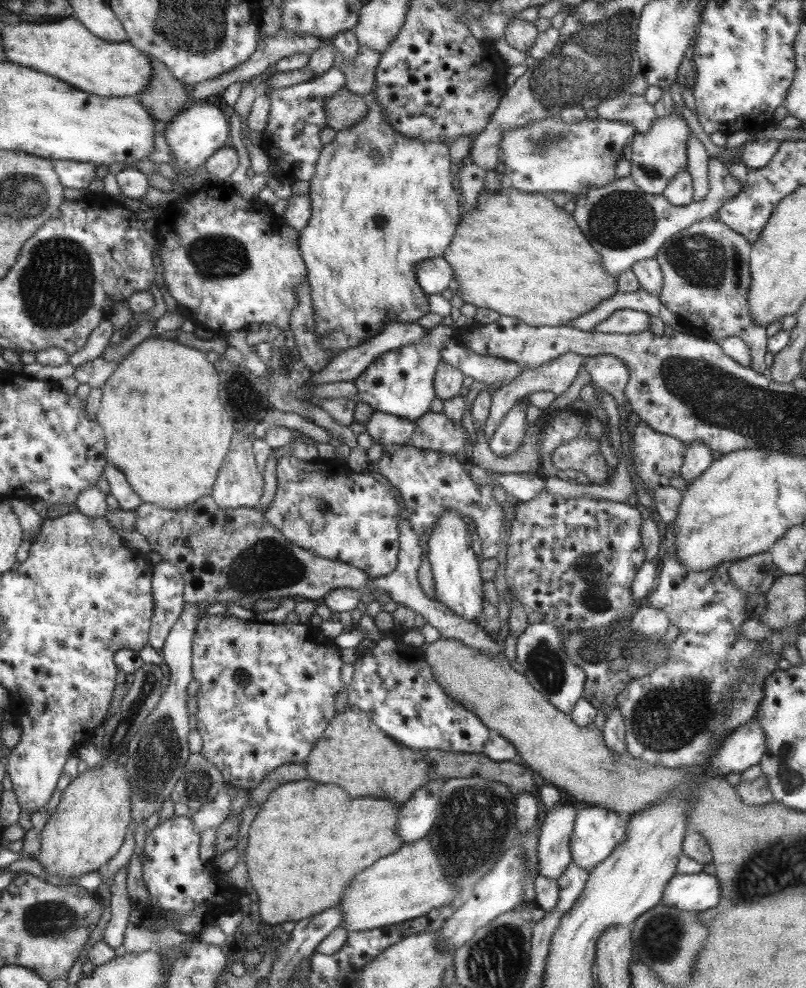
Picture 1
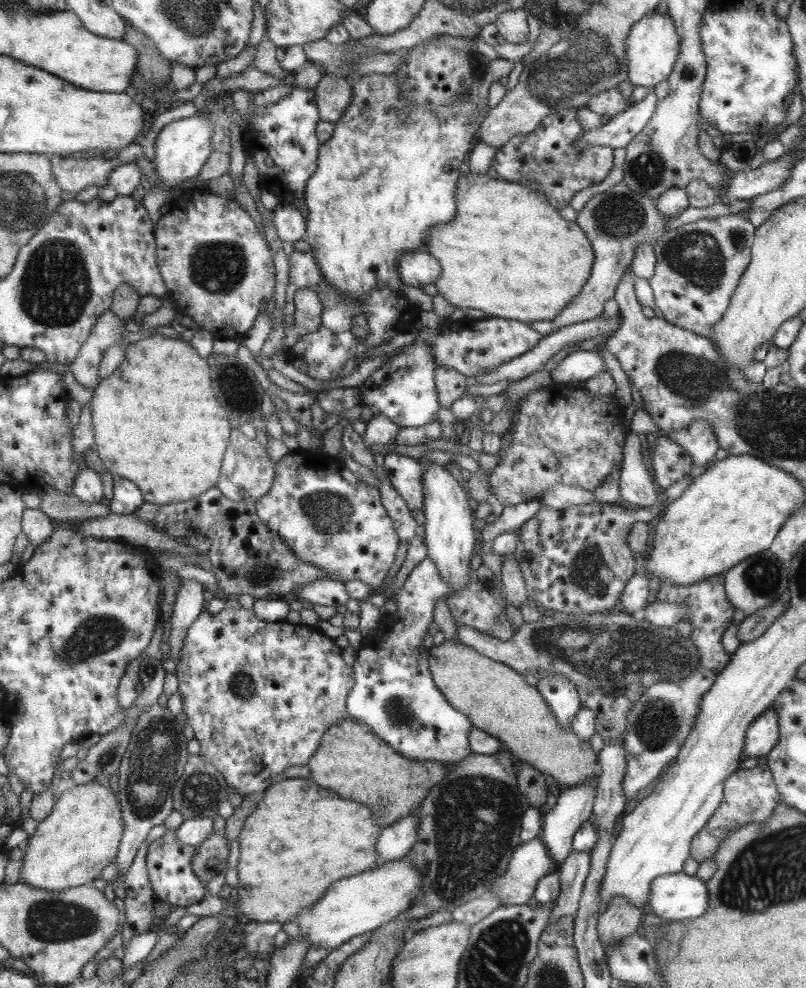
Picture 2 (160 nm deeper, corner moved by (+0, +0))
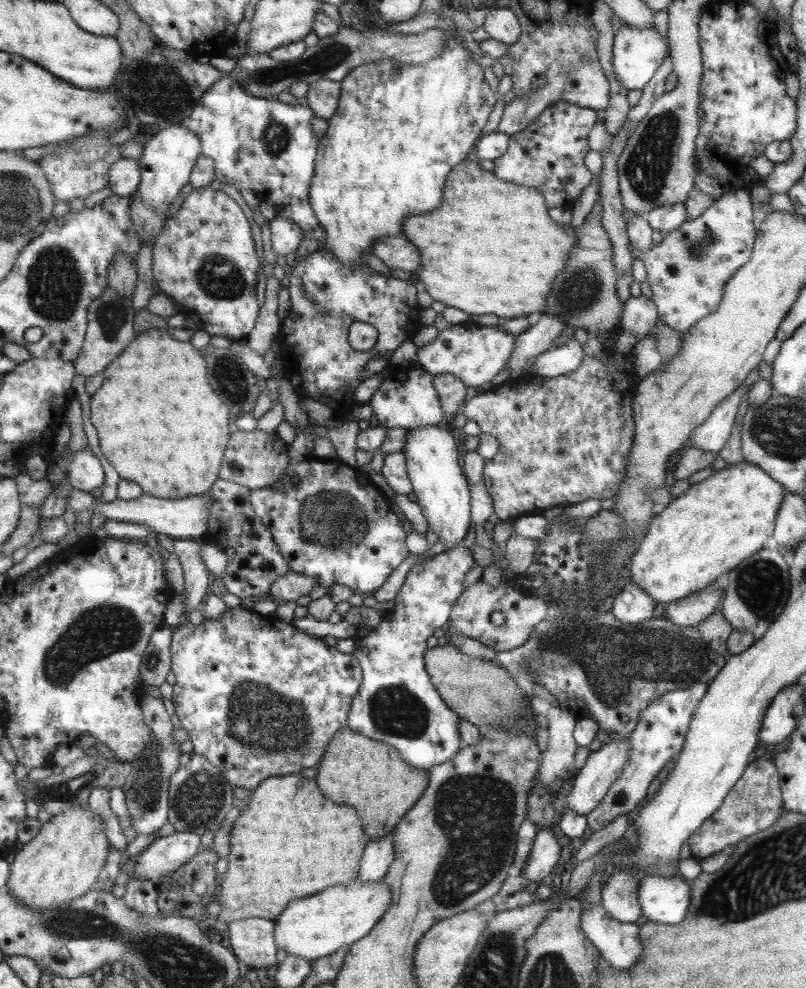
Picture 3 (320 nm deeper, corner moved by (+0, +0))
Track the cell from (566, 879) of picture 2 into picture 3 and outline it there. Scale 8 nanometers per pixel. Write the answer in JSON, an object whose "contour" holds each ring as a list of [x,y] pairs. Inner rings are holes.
{"contour":[[[627,813],[620,814],[612,820],[611,823],[607,823],[601,830],[592,833],[585,843],[579,847],[575,854],[575,864],[593,856],[598,850],[601,850],[604,846],[615,842],[625,834],[627,830],[627,820],[629,816]]]}

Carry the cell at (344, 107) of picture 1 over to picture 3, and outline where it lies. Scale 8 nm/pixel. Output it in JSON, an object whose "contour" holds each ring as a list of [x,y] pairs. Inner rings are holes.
{"contour":[[[321,79],[307,88],[307,106],[315,118],[327,120],[339,108],[341,86],[337,81]]]}

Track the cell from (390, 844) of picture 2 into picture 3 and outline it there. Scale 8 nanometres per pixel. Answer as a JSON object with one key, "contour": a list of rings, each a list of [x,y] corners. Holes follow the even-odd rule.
{"contour":[[[392,836],[376,838],[365,848],[365,860],[361,860],[359,881],[379,882],[385,876],[389,863],[392,861]]]}

